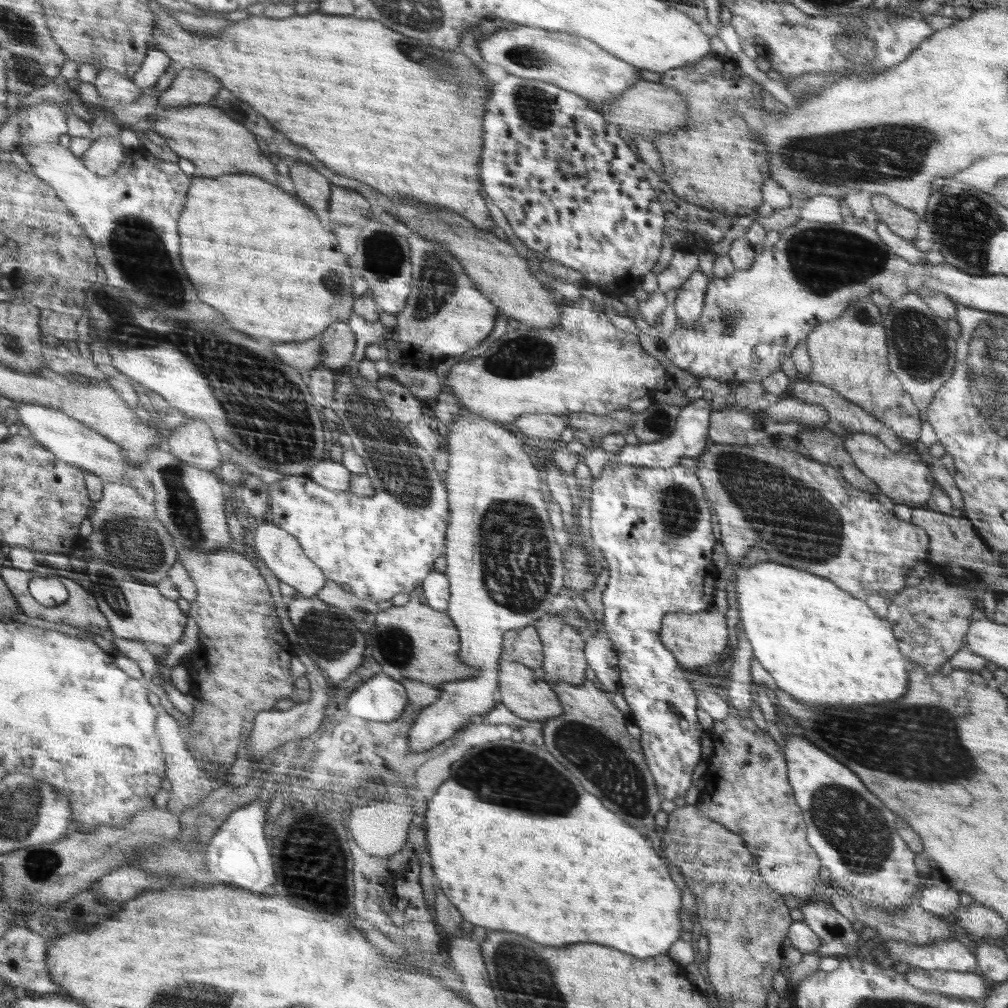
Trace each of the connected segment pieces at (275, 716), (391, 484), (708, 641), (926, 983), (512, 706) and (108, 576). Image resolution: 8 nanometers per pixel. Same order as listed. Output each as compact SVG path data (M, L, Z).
M294 644L295 650L298 650L298 658L304 664L307 673L306 678L309 680L309 688L311 691L310 699L304 703L294 705L289 710L276 710L275 708L262 711L256 714L254 720L253 732L249 735L249 740L252 741L252 746L247 746L251 758L254 760L261 760L264 754L268 754L275 748L278 749L282 744L290 742L290 740L296 740L296 738L306 738L310 736L319 727L322 727L326 720L324 718L324 704L326 704L326 698L324 698L324 690L326 690L326 679L322 670L316 665L314 660L311 660L310 656L303 651L300 644Z
M347 367L336 372L337 390L333 410L340 418L340 427L350 436L353 450L362 457L366 475L372 481L374 496L358 496L347 490L330 490L314 482L310 476L285 476L269 484L268 521L292 534L304 555L322 569L328 581L348 584L361 600L374 603L390 601L398 593L418 593L432 564L444 550L444 532L447 532L448 502L446 488L438 480L432 466L433 457L416 441L413 433L390 412L376 382L352 374Z
M718 610L700 611L697 613L670 613L661 623L661 640L665 647L673 652L683 668L697 670L701 666L711 665L718 661L722 650L728 644L726 620Z
M918 967L909 968L902 974L906 981L924 992L949 995L952 997L968 997L976 1000L988 997L990 988L980 972L973 971L929 971Z
M502 660L498 670L497 686L497 694L501 696L500 702L520 718L544 722L548 718L562 714L562 705L553 688L544 681L544 678L540 678L539 673L524 664Z
M102 558L87 559L88 574L94 582L94 594L109 618L113 632L122 638L142 639L171 646L180 643L188 626L188 614L176 600L171 600L158 586L113 566Z

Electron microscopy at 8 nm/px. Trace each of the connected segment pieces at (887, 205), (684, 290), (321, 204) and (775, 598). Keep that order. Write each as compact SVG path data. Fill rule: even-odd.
M873 195L871 199L872 208L894 234L906 239L908 243L917 238L918 224L922 220L917 213L886 195Z
M700 268L677 289L677 297L673 303L679 324L683 328L691 328L701 318L704 310L705 295L708 293L709 277Z
M289 161L290 177L294 182L295 193L300 200L314 206L316 212L329 212L329 203L332 198L332 183L328 178L319 173L313 166L304 164L304 161Z
M764 562L734 572L738 614L742 630L753 648L755 657L780 690L812 708L820 706L864 706L896 702L908 692L908 660L900 654L898 642L888 619L878 618L862 598L851 596L826 577Z

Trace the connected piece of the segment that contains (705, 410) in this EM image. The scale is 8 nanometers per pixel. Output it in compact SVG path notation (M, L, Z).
M703 398L691 401L681 407L674 432L670 436L656 442L640 443L639 445L624 445L614 456L614 461L620 464L636 465L641 467L670 468L679 464L681 458L696 458L705 450L706 440L709 436L709 418L713 414L710 402Z

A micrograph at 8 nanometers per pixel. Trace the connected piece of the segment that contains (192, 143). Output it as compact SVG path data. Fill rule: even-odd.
M198 104L189 108L159 108L157 116L152 117L154 130L165 138L167 145L180 157L193 162L198 174L212 178L227 175L253 174L276 184L274 166L264 158L256 146L256 138L246 130L244 124L228 116L222 108L210 104Z

